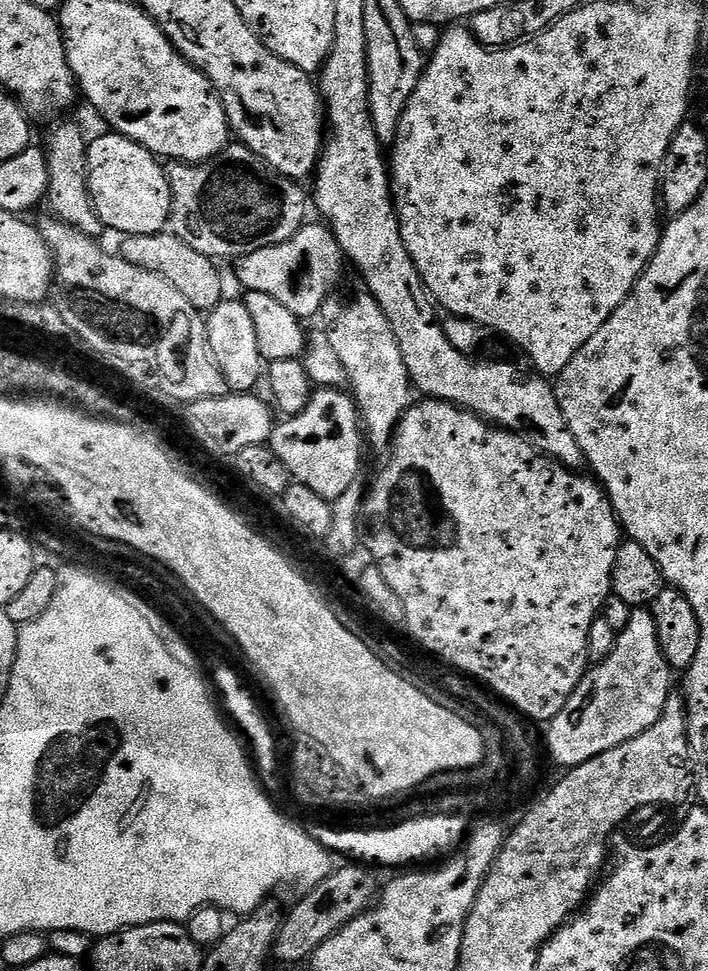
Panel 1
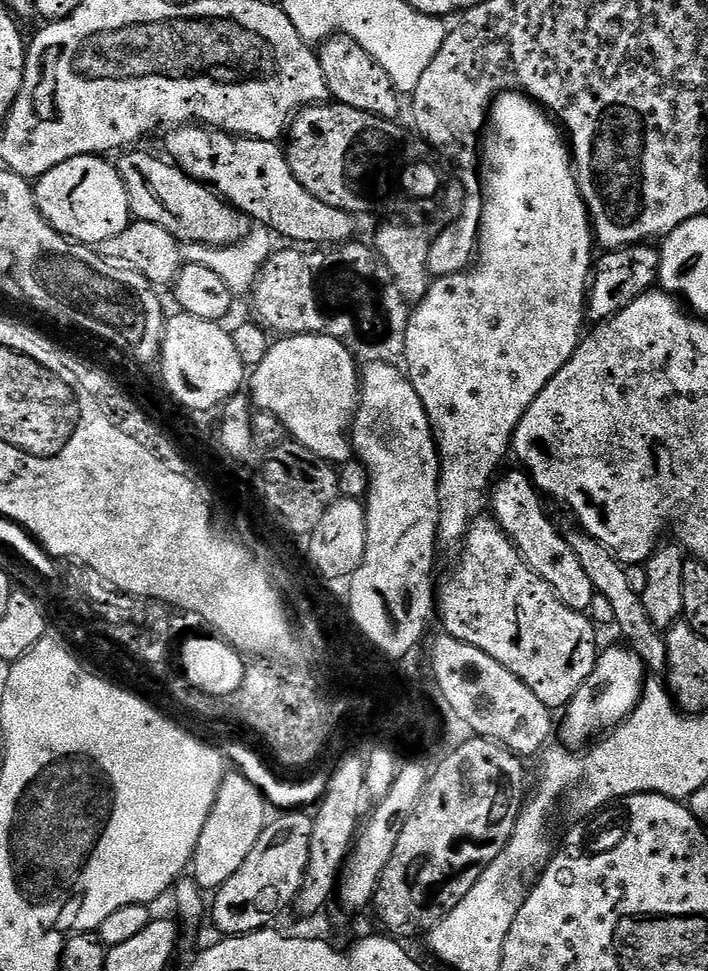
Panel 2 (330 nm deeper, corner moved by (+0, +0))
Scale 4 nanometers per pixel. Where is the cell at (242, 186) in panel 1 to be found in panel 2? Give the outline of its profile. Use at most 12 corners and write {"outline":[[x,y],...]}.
{"outline":[[118,160],[135,219],[226,248],[249,217],[175,163]]}

